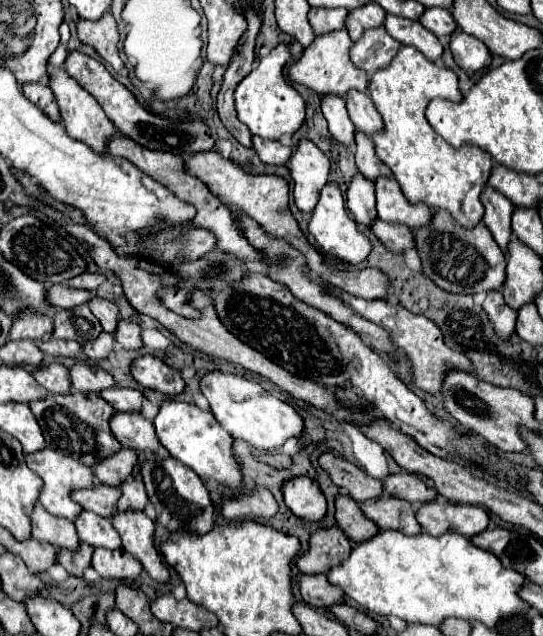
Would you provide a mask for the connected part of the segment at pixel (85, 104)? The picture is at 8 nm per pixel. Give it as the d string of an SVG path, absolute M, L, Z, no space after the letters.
M48 64L48 84L58 100L58 106L60 106L60 116L64 120L64 126L66 126L66 132L76 138L76 140L82 140L86 142L92 150L96 152L104 152L106 148L106 142L108 138L116 132L114 124L108 120L108 116L104 114L104 110L100 108L100 104L92 98L92 94L88 94L72 76L66 74L64 66L50 66Z

